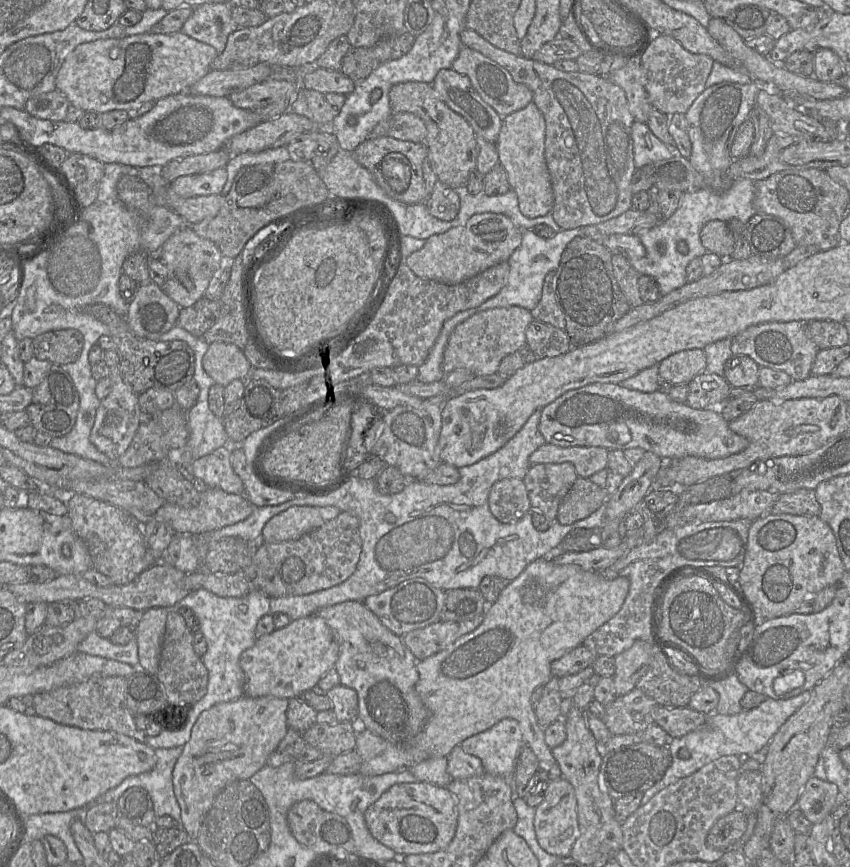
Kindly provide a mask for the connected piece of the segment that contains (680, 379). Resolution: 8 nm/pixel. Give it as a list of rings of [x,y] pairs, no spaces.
[[[690,349],[676,352],[663,359],[658,365],[661,385],[688,384],[698,374],[706,373],[704,349]]]

